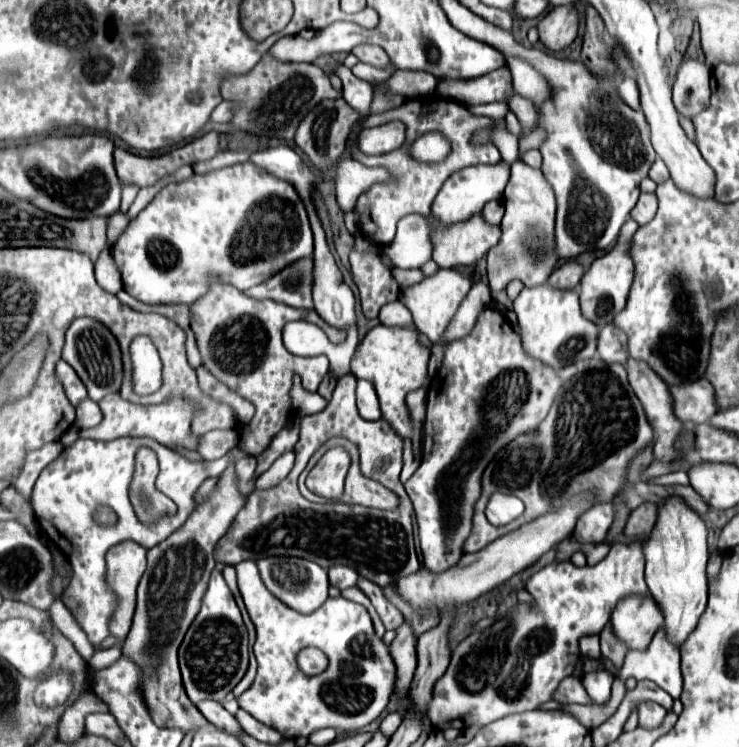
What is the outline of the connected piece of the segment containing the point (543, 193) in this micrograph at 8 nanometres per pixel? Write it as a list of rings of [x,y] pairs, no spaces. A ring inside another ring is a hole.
[[[517,160],[511,166],[511,180],[503,194],[505,216],[501,222],[503,236],[499,244],[489,250],[487,254],[487,276],[491,290],[499,292],[511,280],[521,280],[527,288],[543,284],[549,274],[557,268],[557,252],[555,252],[555,196],[551,186],[547,184],[541,170],[527,166],[525,162]],[[539,222],[545,222],[547,232],[535,232]],[[537,242],[537,250],[531,246]],[[549,248],[549,250],[547,250]]]

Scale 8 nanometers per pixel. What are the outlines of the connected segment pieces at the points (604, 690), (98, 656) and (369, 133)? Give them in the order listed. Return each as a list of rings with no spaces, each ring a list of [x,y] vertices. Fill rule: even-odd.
[[[607,670],[601,672],[589,672],[581,678],[589,698],[593,704],[607,704],[609,696],[611,696],[611,682],[613,682],[613,674]]]
[[[113,646],[113,648],[107,648],[107,650],[95,650],[95,654],[89,660],[89,666],[93,670],[103,670],[103,668],[109,668],[111,664],[115,664],[119,658],[121,658],[119,646]]]
[[[389,122],[383,126],[365,128],[359,134],[357,148],[363,154],[379,156],[379,154],[387,154],[387,152],[401,148],[403,142],[405,142],[405,124],[403,122]]]

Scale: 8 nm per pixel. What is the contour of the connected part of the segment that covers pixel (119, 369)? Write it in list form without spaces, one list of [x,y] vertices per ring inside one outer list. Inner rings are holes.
[[[77,318],[65,332],[65,346],[61,358],[77,372],[81,382],[85,384],[89,398],[99,402],[103,396],[111,392],[119,392],[123,380],[123,366],[121,366],[121,352],[113,334],[93,318]]]

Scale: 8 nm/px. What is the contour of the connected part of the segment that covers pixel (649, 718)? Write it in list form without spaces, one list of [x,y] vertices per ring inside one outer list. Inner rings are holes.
[[[641,704],[639,708],[637,708],[637,712],[639,712],[639,726],[641,728],[659,728],[659,724],[661,724],[661,720],[665,718],[665,714],[667,714],[667,710],[665,708],[661,708],[659,704]]]

